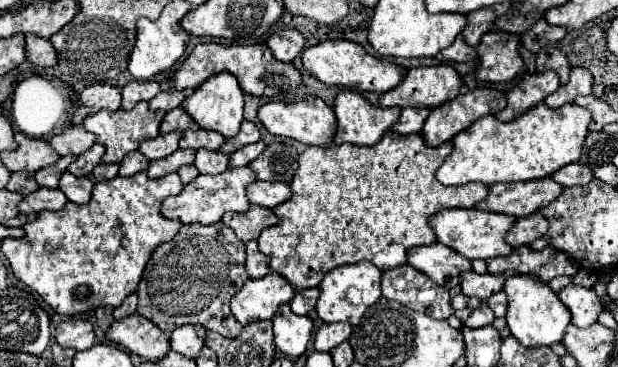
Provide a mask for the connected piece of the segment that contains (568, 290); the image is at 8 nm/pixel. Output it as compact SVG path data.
M570 284L558 292L558 298L572 312L572 324L576 324L578 328L592 326L602 312L602 302L592 288Z

